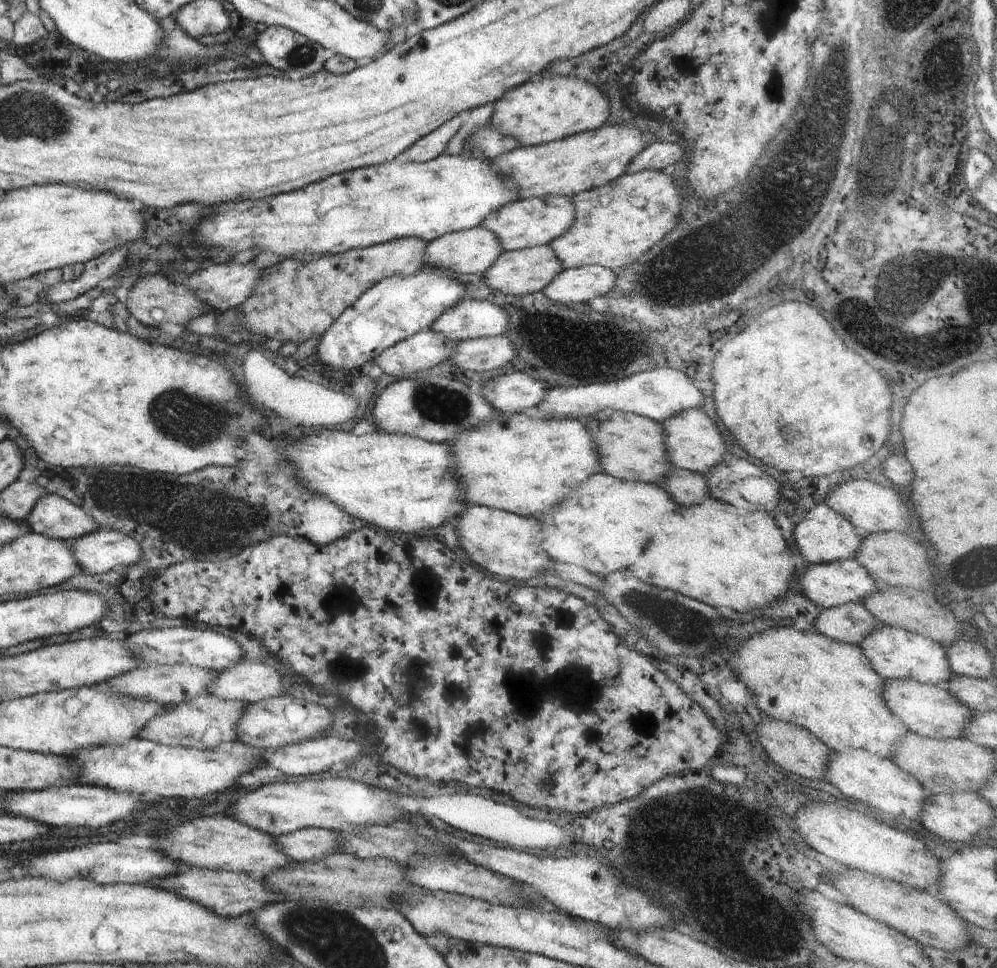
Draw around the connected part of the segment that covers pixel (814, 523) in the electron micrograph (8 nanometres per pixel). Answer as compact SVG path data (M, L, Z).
M825 502L799 514L793 536L801 556L809 565L854 558L864 540L862 533L849 520L832 510Z

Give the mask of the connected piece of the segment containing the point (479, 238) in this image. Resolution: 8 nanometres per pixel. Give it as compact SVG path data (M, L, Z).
M474 227L463 231L454 231L443 234L434 240L431 240L425 248L424 263L431 265L438 270L454 270L462 274L479 274L484 272L496 262L500 253L504 251L498 237L488 229Z

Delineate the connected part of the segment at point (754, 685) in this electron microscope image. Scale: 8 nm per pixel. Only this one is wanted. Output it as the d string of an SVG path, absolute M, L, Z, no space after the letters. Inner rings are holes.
M784 626L754 634L750 640L742 642L740 650L736 652L734 672L749 692L756 694L757 707L764 716L804 727L829 746L833 754L854 748L875 754L878 759L894 761L889 759L894 759L897 753L898 740L913 732L903 720L888 710L882 694L886 681L873 669L859 645L832 640L817 630L798 632L792 626Z

